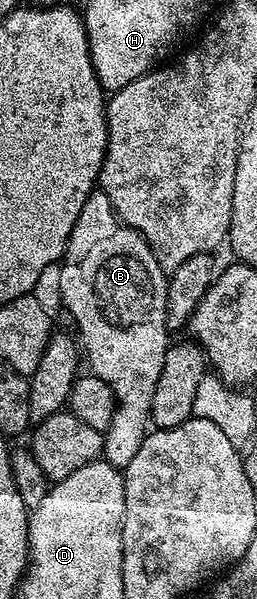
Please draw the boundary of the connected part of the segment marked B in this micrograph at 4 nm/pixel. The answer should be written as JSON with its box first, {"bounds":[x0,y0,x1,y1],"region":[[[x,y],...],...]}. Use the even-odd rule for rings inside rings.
{"bounds":[58,191,168,470],"region":[[[95,191],[88,195],[88,199],[84,199],[84,207],[80,207],[80,216],[76,219],[76,227],[72,227],[72,235],[66,244],[66,254],[62,257],[58,273],[58,289],[62,292],[62,301],[66,304],[68,312],[74,316],[74,321],[78,324],[78,333],[82,336],[80,339],[81,348],[86,348],[84,357],[90,360],[89,372],[93,376],[104,379],[104,383],[108,383],[108,387],[112,387],[114,392],[114,414],[112,415],[112,423],[106,428],[104,434],[104,459],[109,465],[115,469],[125,470],[128,463],[132,463],[133,456],[144,443],[148,426],[151,424],[150,408],[152,407],[152,391],[156,391],[156,379],[160,379],[160,370],[164,367],[164,355],[168,348],[168,330],[166,327],[166,283],[168,275],[160,267],[160,263],[156,259],[156,255],[151,251],[150,245],[139,235],[135,229],[128,229],[118,220],[117,213],[114,212],[112,203],[108,199],[108,195],[104,195],[100,191]]]}

